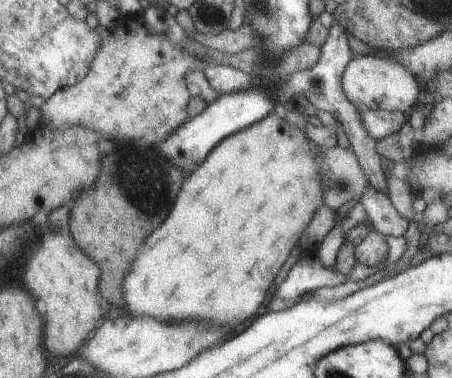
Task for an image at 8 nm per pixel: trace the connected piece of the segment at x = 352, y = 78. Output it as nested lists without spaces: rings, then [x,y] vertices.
[[[353,55],[341,74],[341,87],[347,99],[358,109],[402,111],[407,115],[417,105],[417,79],[404,67],[387,58],[371,55]]]

